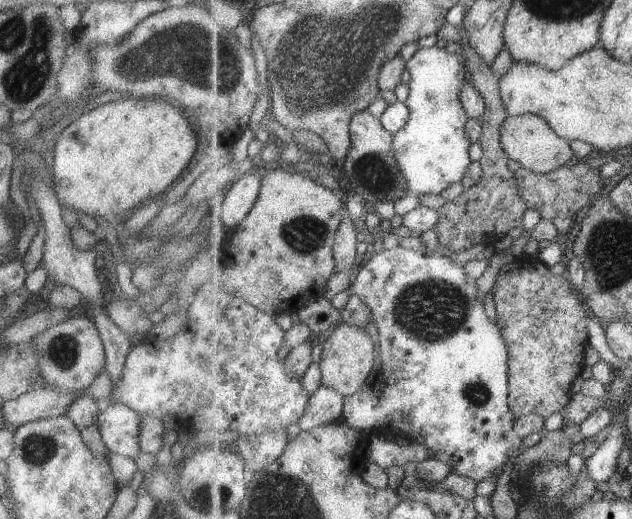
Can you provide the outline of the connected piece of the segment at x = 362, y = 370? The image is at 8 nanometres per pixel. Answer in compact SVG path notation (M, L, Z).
M344 322L323 339L324 351L321 359L323 384L336 389L345 397L355 395L366 384L372 370L376 368L376 342L366 329L353 327Z

